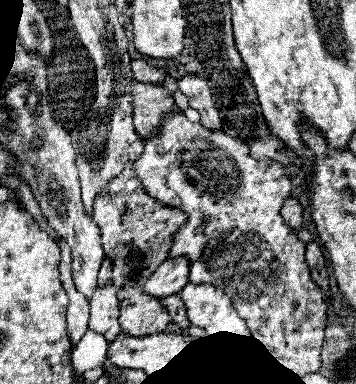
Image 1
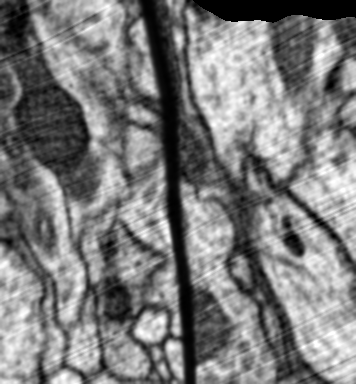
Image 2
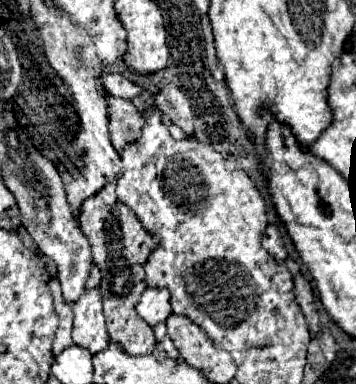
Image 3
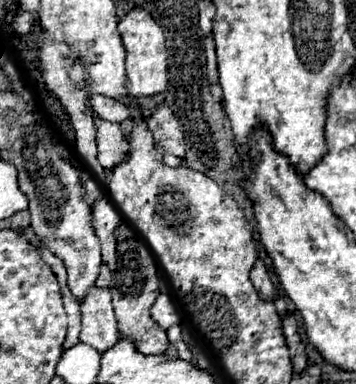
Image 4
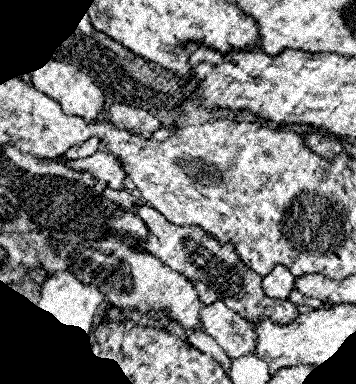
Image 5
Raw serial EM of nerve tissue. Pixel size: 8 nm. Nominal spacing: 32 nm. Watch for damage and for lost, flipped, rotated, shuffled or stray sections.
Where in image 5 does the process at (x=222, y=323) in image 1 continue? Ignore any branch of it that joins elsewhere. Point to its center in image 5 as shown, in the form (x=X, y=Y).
(x=355, y=289)

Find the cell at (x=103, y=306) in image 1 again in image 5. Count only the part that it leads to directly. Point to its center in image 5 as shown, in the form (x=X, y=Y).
(x=237, y=336)

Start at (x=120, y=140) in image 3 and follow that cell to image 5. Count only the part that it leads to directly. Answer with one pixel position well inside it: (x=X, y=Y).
(x=106, y=167)

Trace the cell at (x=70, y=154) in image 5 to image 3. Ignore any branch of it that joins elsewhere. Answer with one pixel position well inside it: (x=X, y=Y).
(x=119, y=86)

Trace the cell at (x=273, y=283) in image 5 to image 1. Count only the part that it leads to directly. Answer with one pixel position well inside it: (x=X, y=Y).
(x=167, y=281)

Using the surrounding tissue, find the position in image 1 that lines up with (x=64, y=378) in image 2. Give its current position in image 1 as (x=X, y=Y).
(x=88, y=340)

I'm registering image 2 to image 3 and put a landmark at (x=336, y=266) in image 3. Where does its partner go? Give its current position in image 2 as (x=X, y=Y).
(x=306, y=304)

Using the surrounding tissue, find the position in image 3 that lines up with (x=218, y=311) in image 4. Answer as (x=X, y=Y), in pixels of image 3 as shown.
(x=236, y=278)

